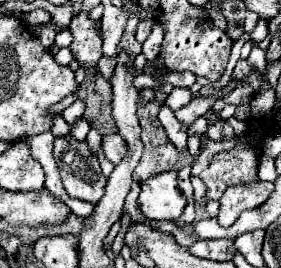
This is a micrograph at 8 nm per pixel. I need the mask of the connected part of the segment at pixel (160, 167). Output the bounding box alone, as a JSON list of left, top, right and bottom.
[132,101,196,183]

